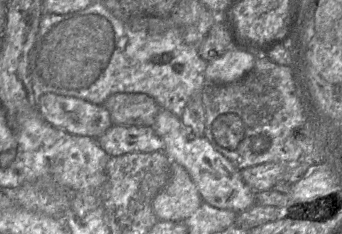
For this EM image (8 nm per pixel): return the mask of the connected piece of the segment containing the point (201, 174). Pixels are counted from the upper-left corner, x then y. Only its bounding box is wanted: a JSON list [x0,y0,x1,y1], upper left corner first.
[152,109,256,214]

